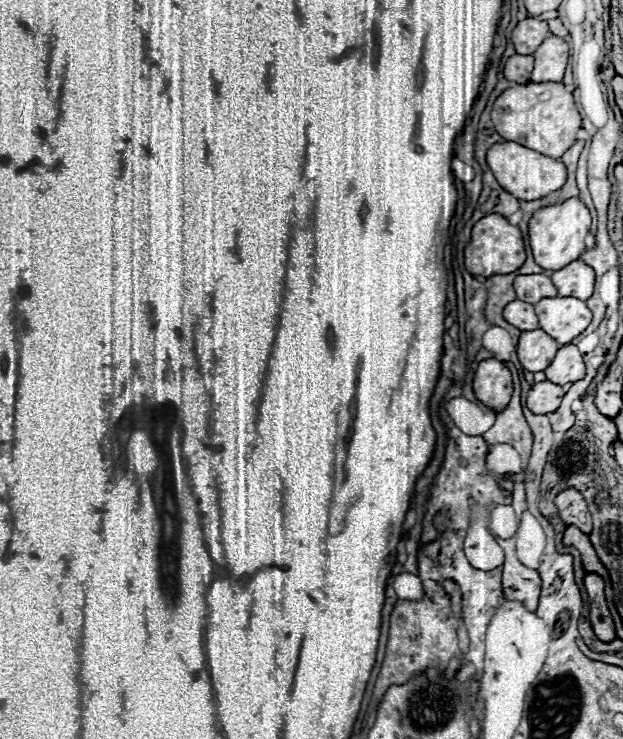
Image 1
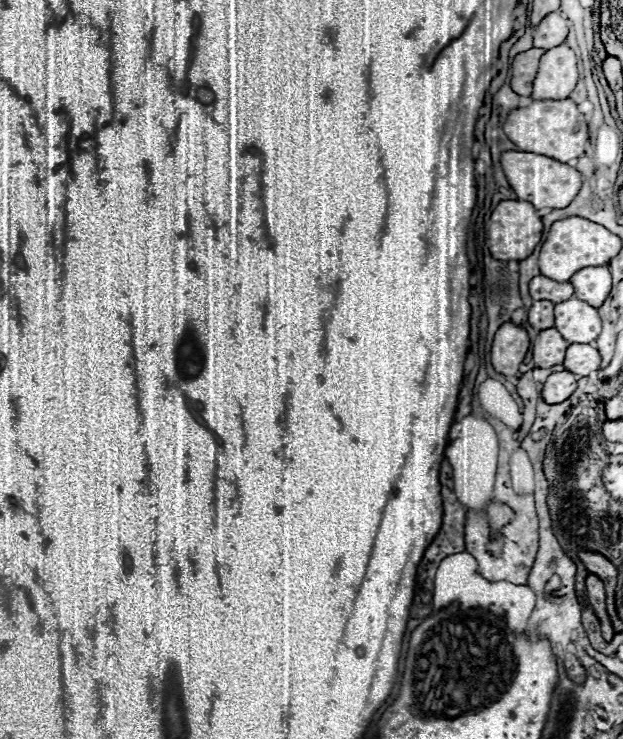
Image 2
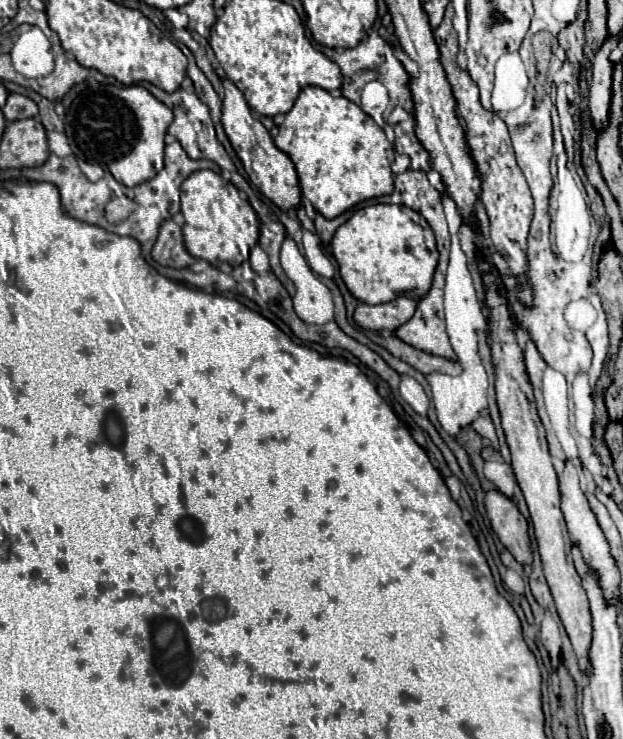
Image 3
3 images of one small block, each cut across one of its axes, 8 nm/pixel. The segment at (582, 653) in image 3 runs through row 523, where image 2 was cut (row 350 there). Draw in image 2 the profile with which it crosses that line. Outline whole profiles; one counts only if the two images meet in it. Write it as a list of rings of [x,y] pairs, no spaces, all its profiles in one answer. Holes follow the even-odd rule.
[[[556,328],[542,330],[538,338],[534,340],[532,348],[532,360],[536,368],[552,368],[556,364],[564,362],[564,352],[568,348],[568,342],[560,336]]]

